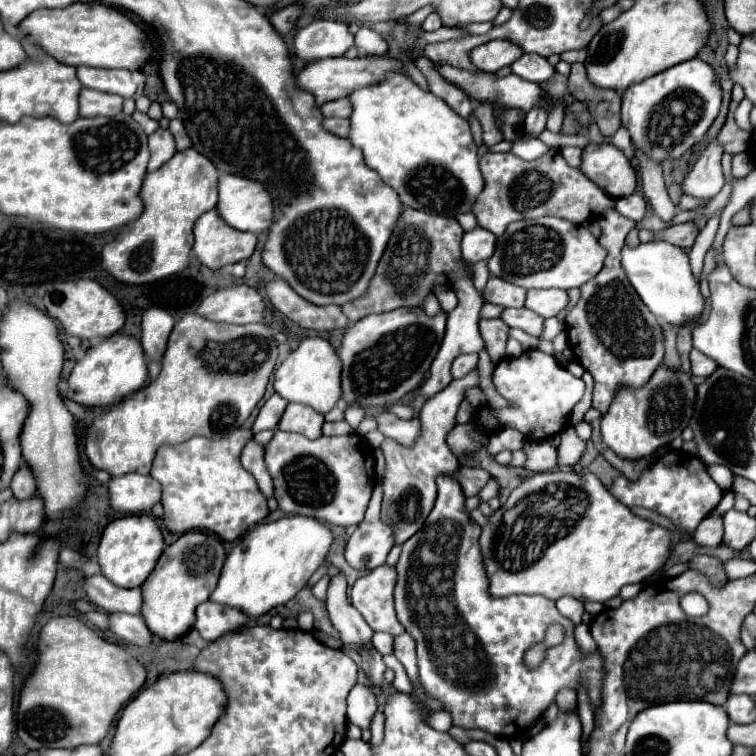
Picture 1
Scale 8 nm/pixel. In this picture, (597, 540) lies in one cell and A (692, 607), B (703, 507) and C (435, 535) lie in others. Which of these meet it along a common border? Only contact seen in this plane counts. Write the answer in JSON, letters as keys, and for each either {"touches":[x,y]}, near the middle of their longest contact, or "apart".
{"A":"apart","B":{"touches":[618,500]},"C":{"touches":[487,579]}}

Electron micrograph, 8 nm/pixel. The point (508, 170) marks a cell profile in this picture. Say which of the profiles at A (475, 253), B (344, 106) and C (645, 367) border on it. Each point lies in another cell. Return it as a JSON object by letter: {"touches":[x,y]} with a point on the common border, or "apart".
{"A":{"touches":[488,230]},"B":"apart","C":{"touches":[604,212]}}

